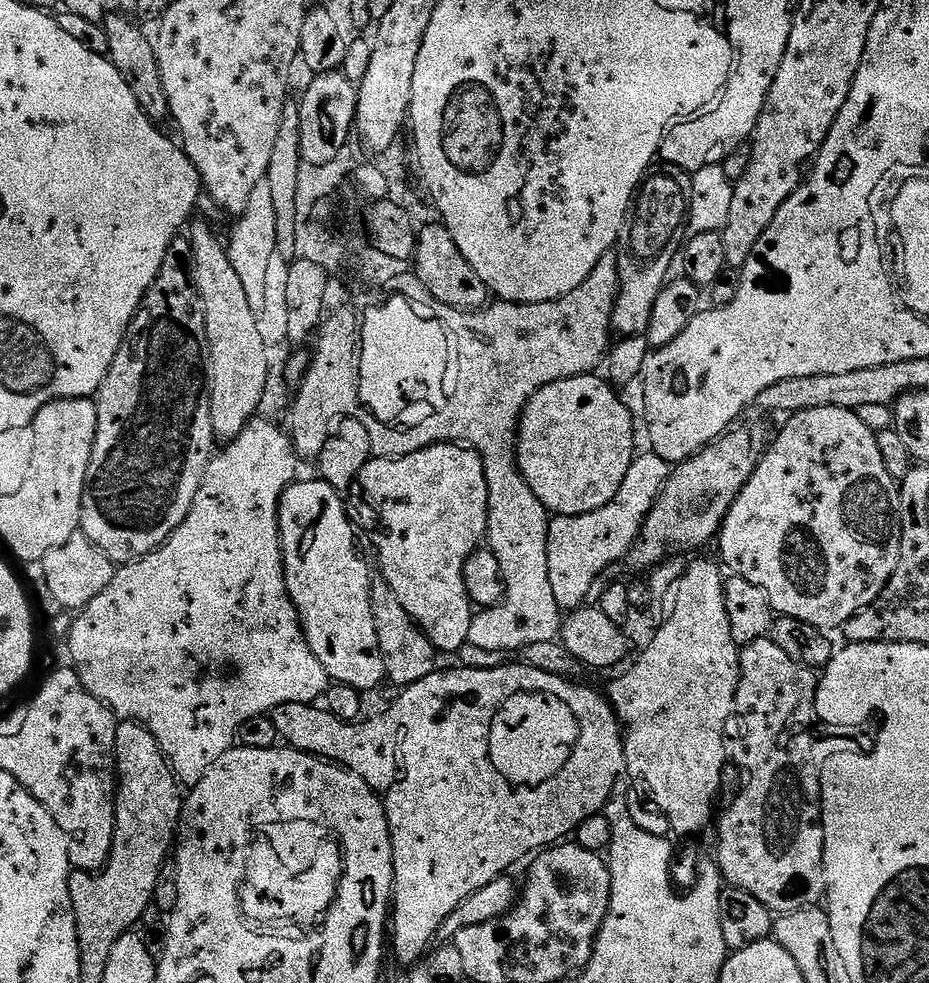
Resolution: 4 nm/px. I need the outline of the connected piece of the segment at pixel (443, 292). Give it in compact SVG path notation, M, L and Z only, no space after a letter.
M442 222L424 225L419 229L416 239L416 250L412 259L414 275L426 286L426 290L444 305L451 308L462 308L466 312L479 312L488 307L490 293L486 282L466 262L462 250L458 250L453 236Z

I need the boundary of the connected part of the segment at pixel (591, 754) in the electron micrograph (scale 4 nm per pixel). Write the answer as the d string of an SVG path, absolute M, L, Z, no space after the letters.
M523 662L500 664L497 668L448 668L445 672L437 670L430 673L426 678L422 678L422 682L407 685L401 691L404 693L381 716L376 716L373 720L367 720L367 718L359 722L339 720L333 712L323 707L298 702L286 702L270 714L280 740L285 745L296 748L299 752L308 752L311 756L319 756L329 762L335 762L349 770L358 770L365 782L376 793L382 794L384 813L388 819L392 839L390 942L391 945L393 942L396 946L394 955L401 965L421 963L422 957L436 940L436 931L442 926L442 922L450 914L454 914L454 910L458 910L458 902L474 894L474 890L482 890L482 886L494 882L494 878L505 875L512 870L508 868L514 867L523 856L531 857L571 837L588 818L603 813L607 809L614 786L621 783L626 772L624 733L615 710L608 703L607 695L603 691L595 692L594 689L580 683L584 682L555 676L532 668Z

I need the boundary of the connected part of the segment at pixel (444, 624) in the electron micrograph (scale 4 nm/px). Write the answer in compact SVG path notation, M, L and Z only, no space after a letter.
M441 442L432 444L429 448L418 450L414 454L397 456L395 458L373 458L362 466L358 477L358 488L364 491L364 496L368 499L370 507L376 511L376 516L380 519L380 568L379 575L384 577L385 582L394 590L398 602L402 602L406 614L420 629L426 634L426 638L436 647L437 653L456 652L460 647L468 644L468 635L472 625L474 615L474 605L472 599L466 594L466 582L464 581L464 567L466 558L474 554L477 548L481 547L482 541L488 535L488 491L486 490L486 470L480 457L480 453L468 446L461 446L456 442Z

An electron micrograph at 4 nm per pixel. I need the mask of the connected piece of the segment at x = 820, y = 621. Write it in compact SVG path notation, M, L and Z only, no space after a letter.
M853 409L806 410L789 415L785 420L788 421L785 422L784 429L777 434L776 441L773 444L771 441L764 455L760 457L750 482L746 482L746 486L742 488L742 494L738 494L738 498L724 515L724 523L718 529L721 556L719 559L731 575L746 578L746 582L754 582L754 586L758 586L770 598L773 613L798 618L798 622L810 622L810 626L815 628L840 630L850 617L857 616L863 608L868 608L876 602L898 566L902 546L900 484L890 474L890 470L886 470L886 462L882 462L876 433L867 428L866 423L856 416Z

